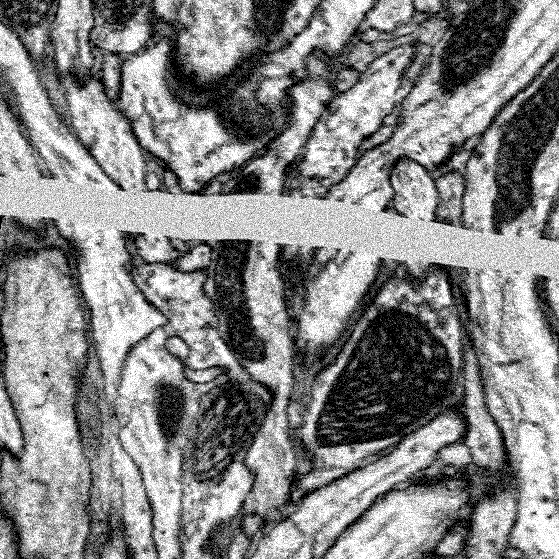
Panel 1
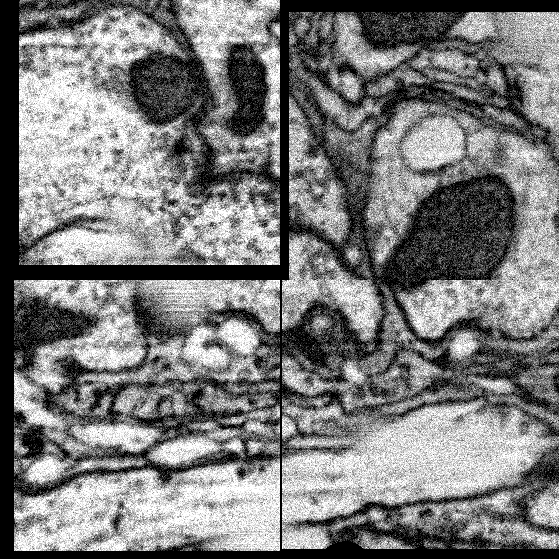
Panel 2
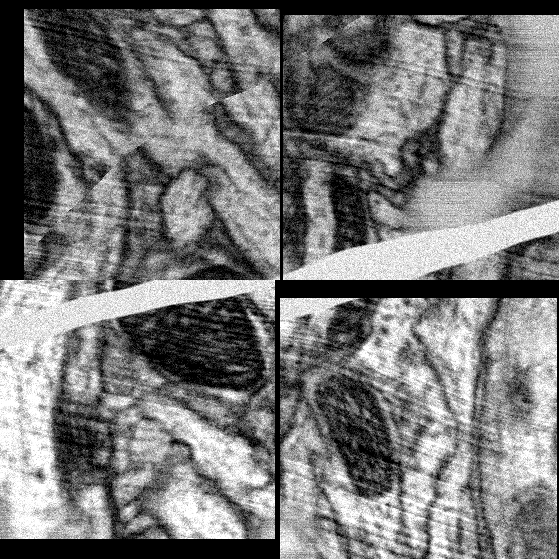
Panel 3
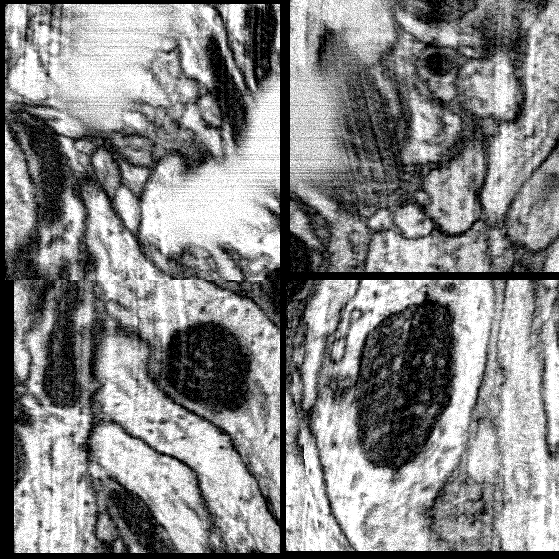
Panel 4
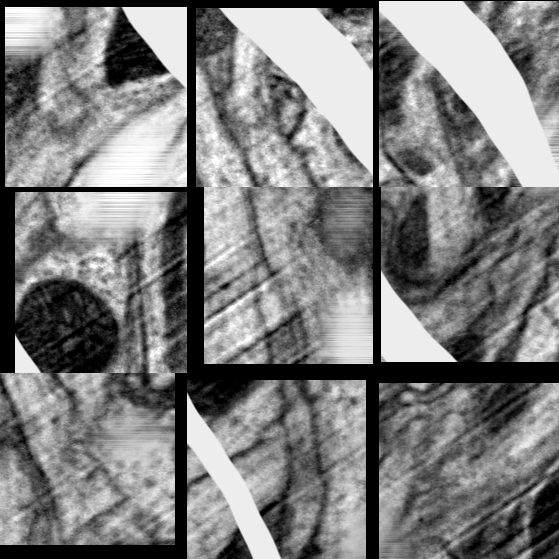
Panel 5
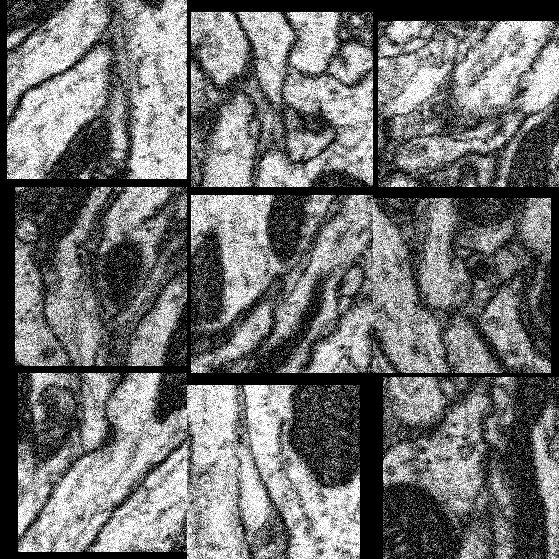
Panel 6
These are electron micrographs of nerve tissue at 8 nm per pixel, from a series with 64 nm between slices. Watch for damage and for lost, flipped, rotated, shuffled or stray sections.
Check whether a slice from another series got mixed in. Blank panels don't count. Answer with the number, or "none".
2

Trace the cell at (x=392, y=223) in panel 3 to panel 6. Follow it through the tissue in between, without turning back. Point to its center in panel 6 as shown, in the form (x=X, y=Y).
(x=26, y=230)

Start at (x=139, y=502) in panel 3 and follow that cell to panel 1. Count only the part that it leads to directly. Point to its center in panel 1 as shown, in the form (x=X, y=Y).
(x=449, y=546)

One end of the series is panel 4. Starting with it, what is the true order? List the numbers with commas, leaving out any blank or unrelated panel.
4, 6, 5, 1, 3

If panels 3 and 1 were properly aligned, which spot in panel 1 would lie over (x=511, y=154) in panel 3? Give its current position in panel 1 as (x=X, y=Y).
(x=75, y=162)

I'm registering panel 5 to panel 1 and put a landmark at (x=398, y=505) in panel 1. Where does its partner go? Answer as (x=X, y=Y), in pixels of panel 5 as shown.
(x=207, y=500)

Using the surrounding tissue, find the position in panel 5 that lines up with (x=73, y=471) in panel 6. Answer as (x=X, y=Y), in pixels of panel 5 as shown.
(x=32, y=132)

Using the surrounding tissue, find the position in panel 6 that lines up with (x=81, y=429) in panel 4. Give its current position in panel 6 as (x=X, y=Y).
(x=138, y=39)

